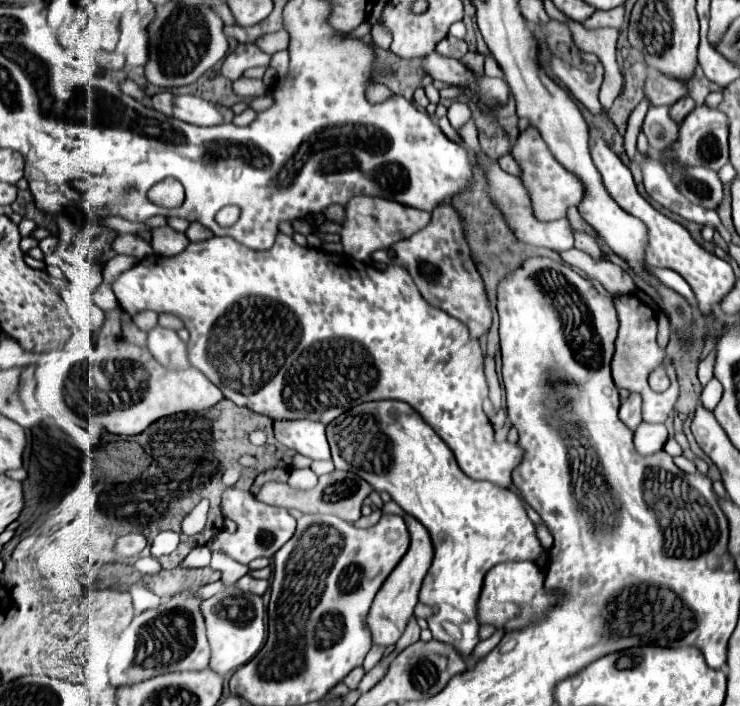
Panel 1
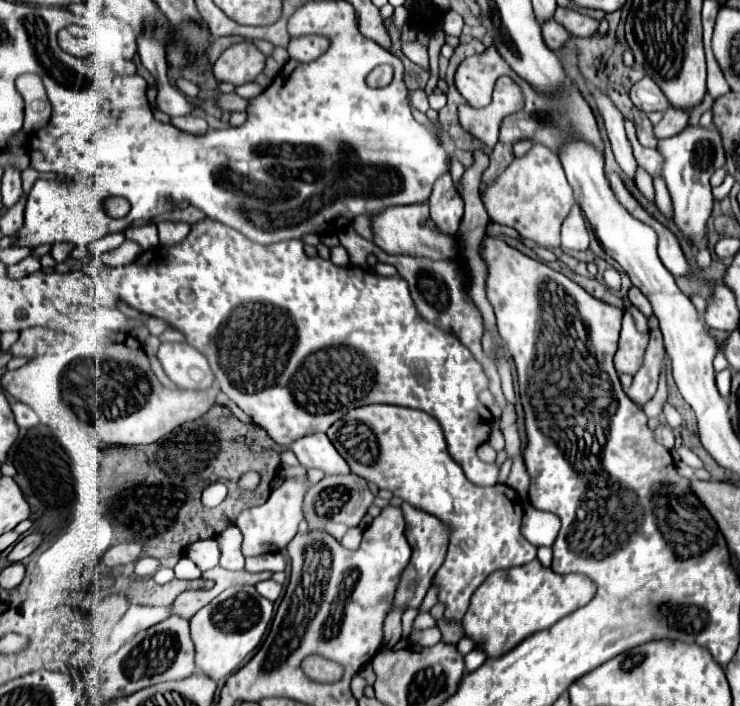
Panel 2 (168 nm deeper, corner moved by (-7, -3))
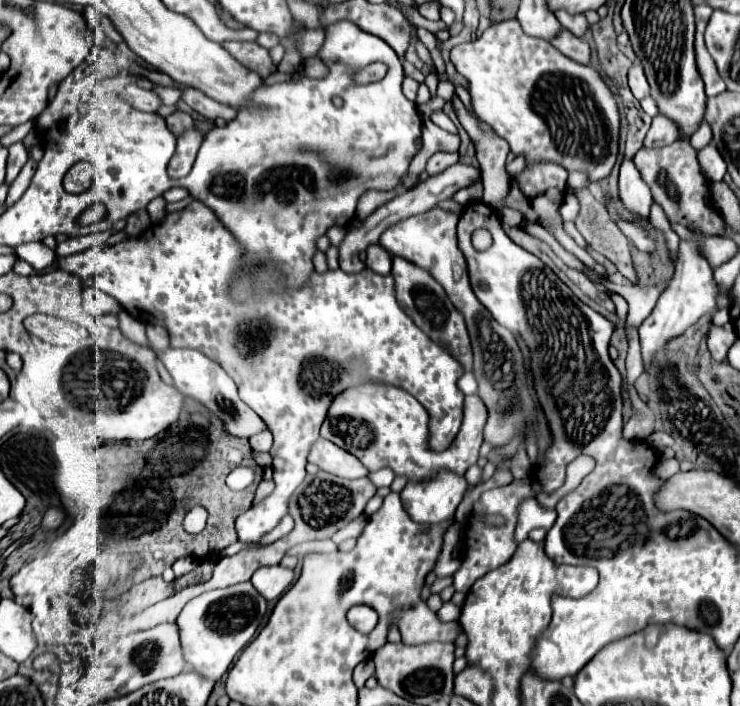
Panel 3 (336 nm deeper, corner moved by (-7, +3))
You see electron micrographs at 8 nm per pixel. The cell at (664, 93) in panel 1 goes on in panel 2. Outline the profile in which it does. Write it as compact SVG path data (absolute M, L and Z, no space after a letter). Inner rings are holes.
M643 77L639 83L631 89L631 101L637 109L651 113L651 111L665 111L669 107L669 99L665 99L663 91L653 83L653 79Z

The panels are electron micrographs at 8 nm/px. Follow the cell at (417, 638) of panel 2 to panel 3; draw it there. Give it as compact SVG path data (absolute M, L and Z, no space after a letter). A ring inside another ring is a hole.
M445 601L443 607L437 611L441 621L457 621L459 619L459 607L455 607L455 603Z

